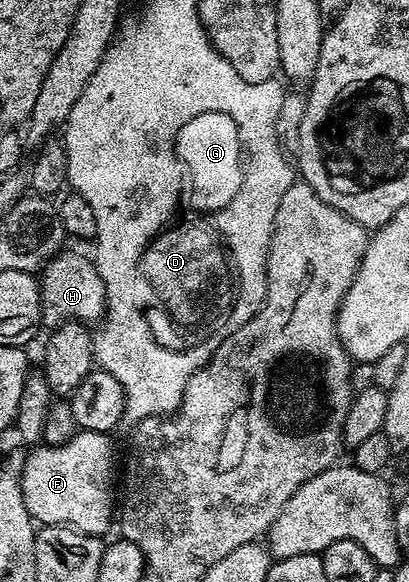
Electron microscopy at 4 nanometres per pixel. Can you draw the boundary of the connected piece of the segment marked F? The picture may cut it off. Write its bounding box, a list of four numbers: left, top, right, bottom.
[20,430,118,536]

